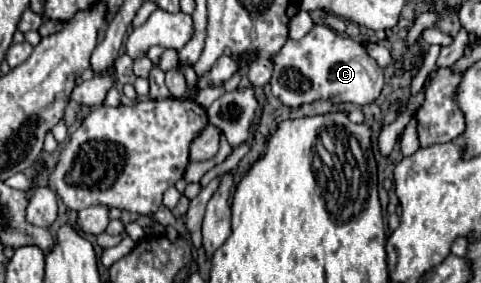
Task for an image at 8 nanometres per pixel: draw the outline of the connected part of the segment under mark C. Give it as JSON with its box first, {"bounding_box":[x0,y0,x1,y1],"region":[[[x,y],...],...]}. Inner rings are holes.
{"bounding_box":[271,24,383,108],"region":[[[315,24],[301,40],[289,38],[271,62],[271,92],[291,108],[317,100],[335,100],[337,104],[353,102],[357,106],[365,106],[373,102],[383,88],[383,72],[377,62],[367,56],[357,40],[337,34],[327,24]]]}

